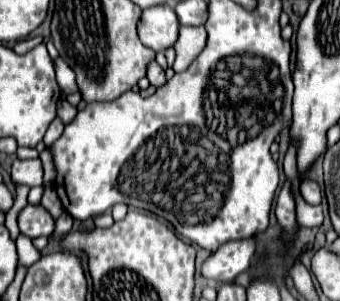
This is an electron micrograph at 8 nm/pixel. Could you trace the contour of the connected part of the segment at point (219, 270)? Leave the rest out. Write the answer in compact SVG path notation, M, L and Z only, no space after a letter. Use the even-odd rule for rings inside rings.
M253 239L229 241L203 261L199 273L205 279L213 279L219 283L231 283L239 273L247 271L253 253L255 253Z

